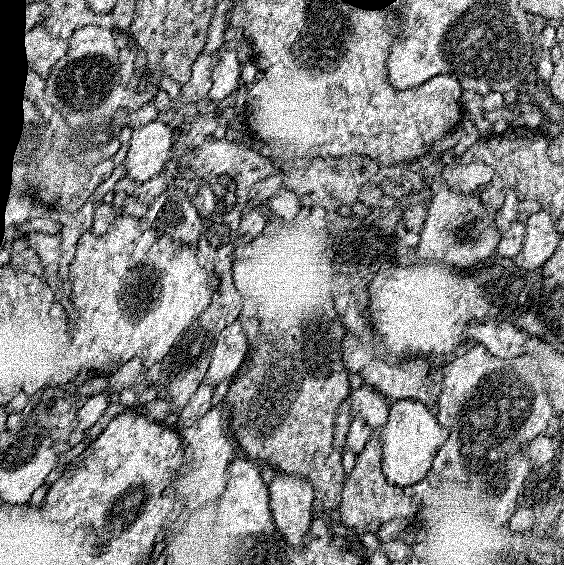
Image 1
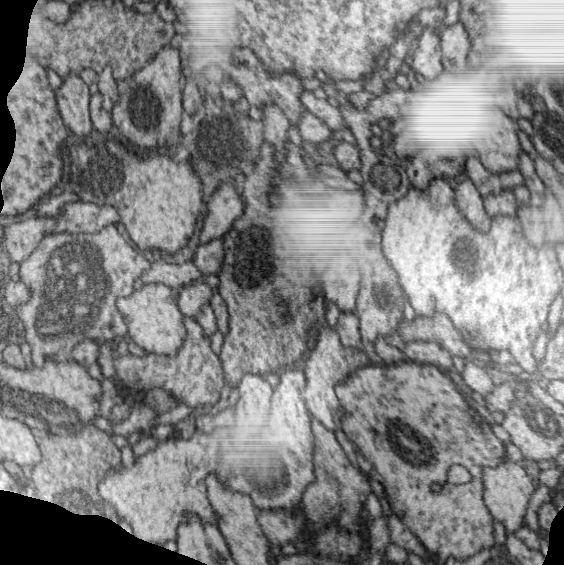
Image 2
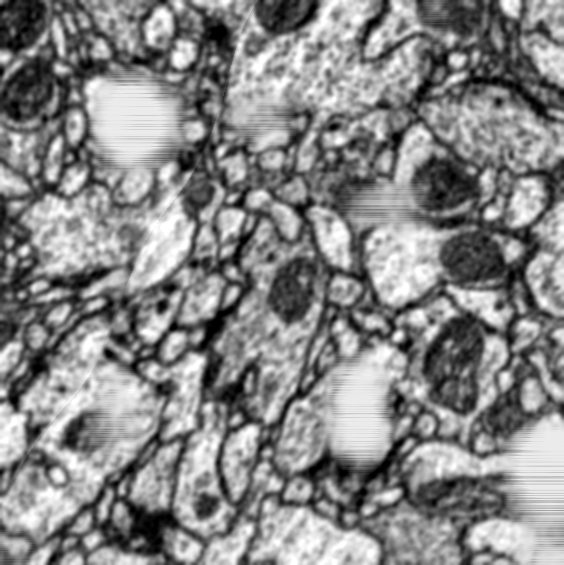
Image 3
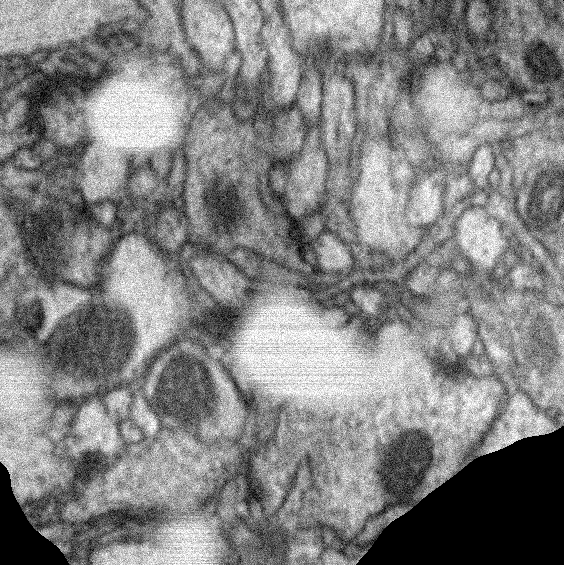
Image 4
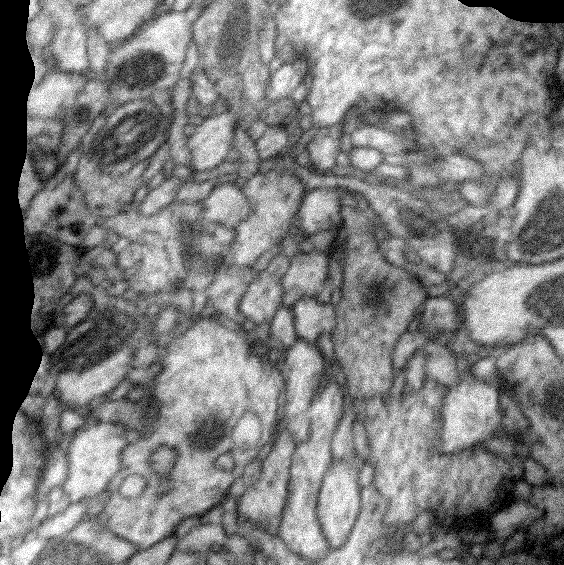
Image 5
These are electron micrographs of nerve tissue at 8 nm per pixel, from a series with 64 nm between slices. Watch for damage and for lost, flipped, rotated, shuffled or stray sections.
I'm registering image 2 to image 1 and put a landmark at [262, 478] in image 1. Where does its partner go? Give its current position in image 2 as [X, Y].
[280, 384]

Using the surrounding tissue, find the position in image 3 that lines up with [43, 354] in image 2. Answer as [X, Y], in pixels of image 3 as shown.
[457, 437]

